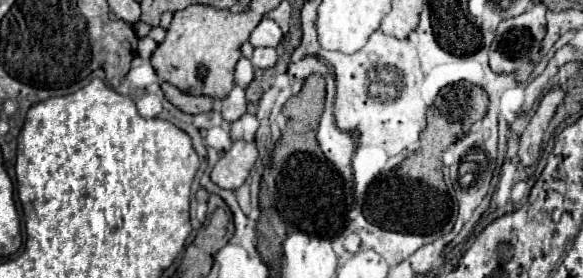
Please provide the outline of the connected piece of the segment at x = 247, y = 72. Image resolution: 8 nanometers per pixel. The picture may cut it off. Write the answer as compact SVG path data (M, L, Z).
M243 57L235 67L235 83L245 89L251 81L253 81L253 65L249 59Z

